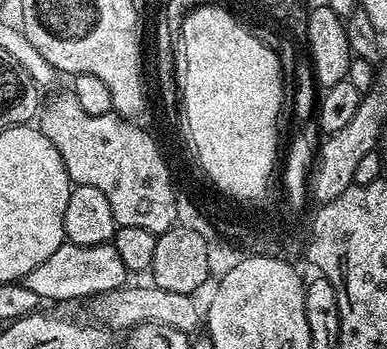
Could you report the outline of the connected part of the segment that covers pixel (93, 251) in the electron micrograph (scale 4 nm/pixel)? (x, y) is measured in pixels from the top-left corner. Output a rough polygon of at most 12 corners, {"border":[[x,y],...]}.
{"border":[[62,244],[24,284],[43,302],[123,288],[113,244]]}

